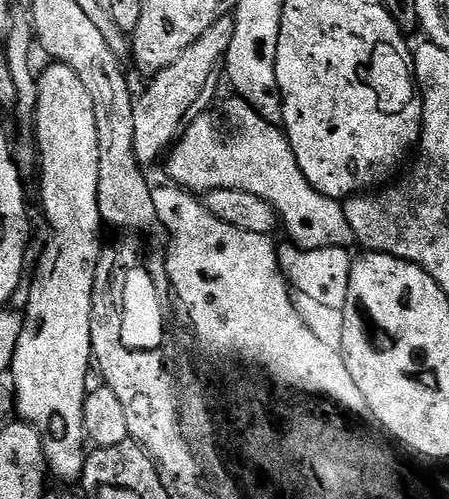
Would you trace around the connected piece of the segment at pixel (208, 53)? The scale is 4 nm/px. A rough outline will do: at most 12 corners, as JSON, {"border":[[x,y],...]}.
{"border":[[234,18],[209,25],[134,100],[133,149],[159,163],[176,142]]}

